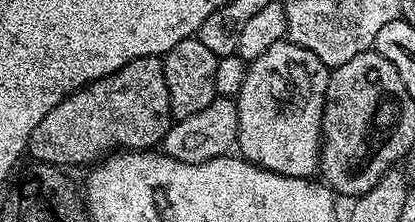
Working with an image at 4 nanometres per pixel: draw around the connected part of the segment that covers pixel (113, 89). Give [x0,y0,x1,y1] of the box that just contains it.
[28,55,175,168]

